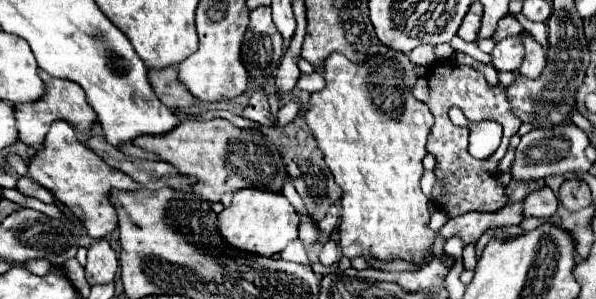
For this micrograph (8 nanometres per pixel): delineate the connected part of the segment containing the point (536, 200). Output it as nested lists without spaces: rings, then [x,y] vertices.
[[[543,186],[541,190],[535,190],[531,192],[527,198],[525,198],[525,204],[523,204],[523,210],[525,210],[525,216],[537,216],[537,218],[547,218],[551,214],[555,214],[557,210],[557,196],[553,194],[553,190],[549,186]]]

